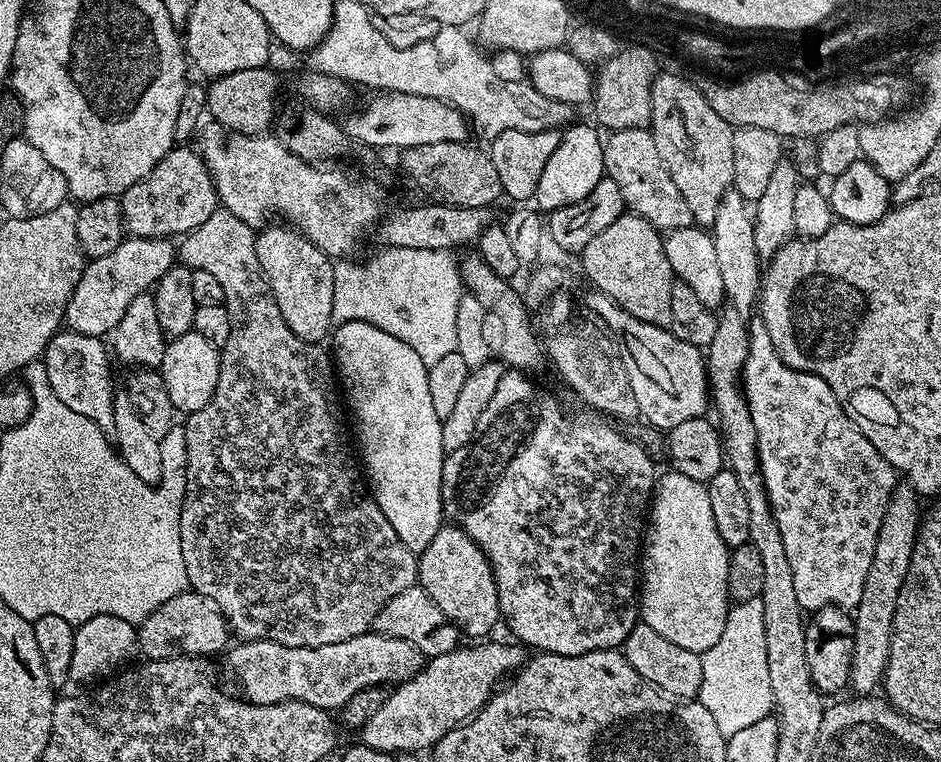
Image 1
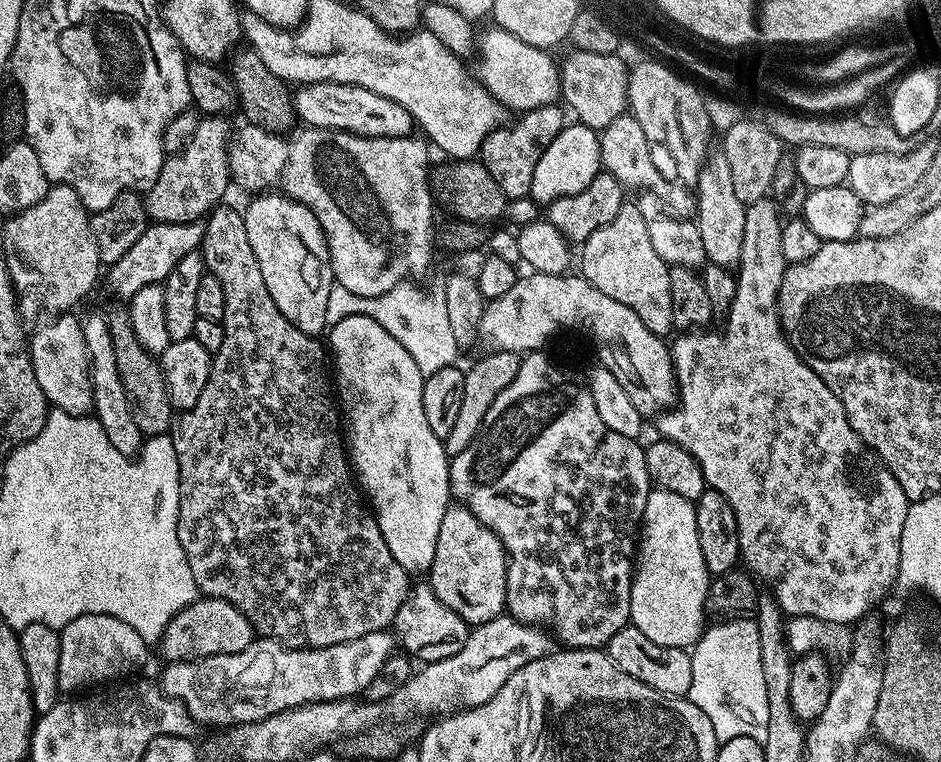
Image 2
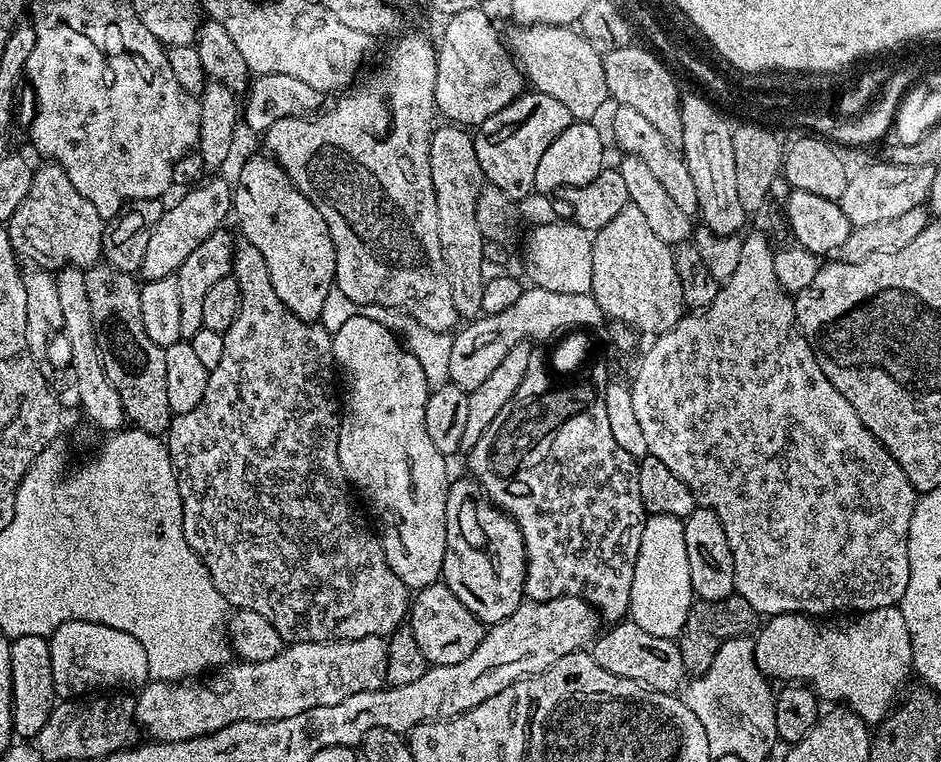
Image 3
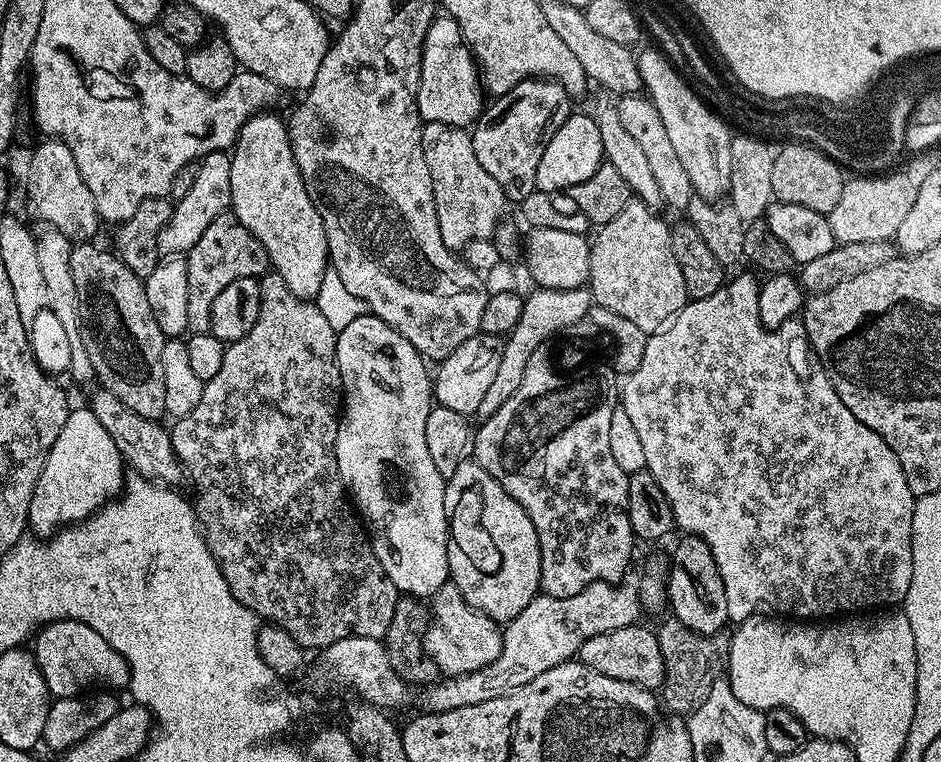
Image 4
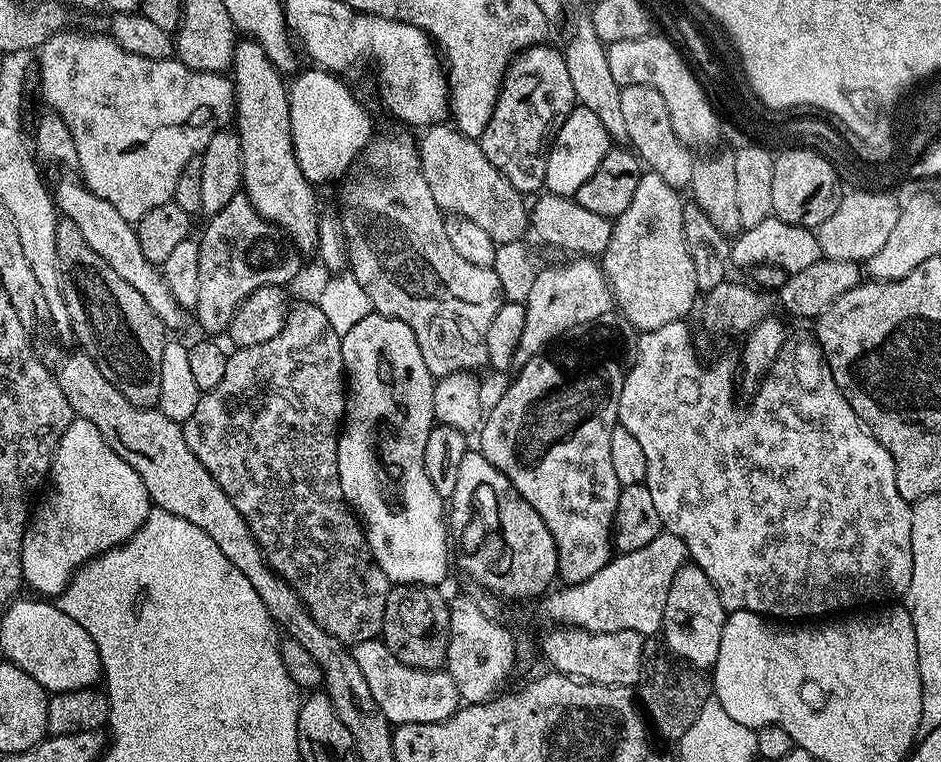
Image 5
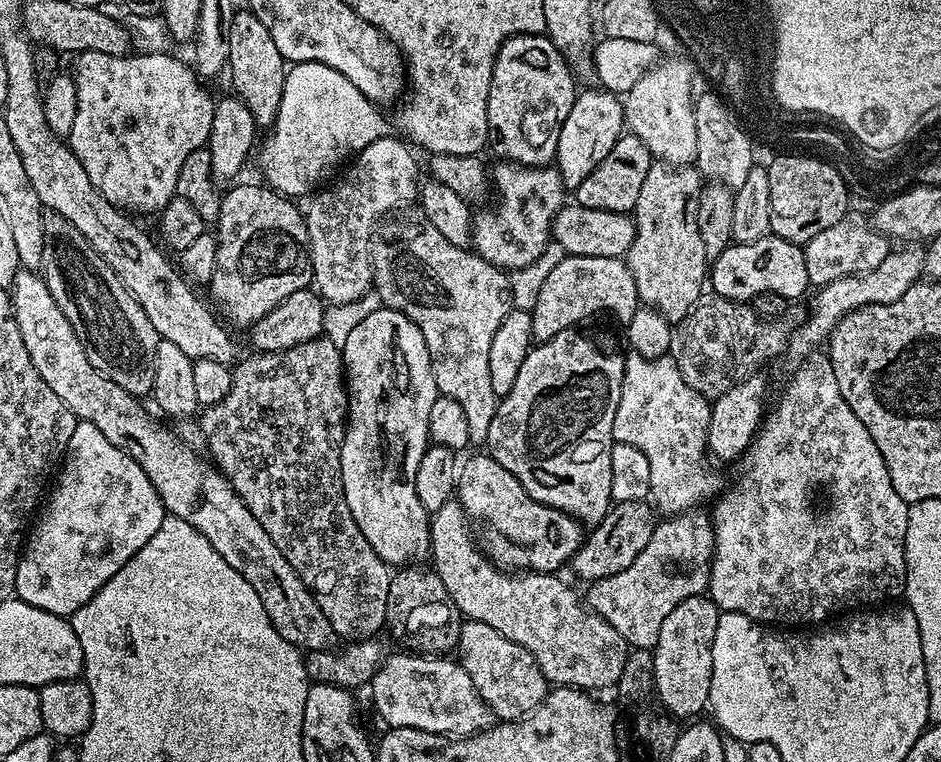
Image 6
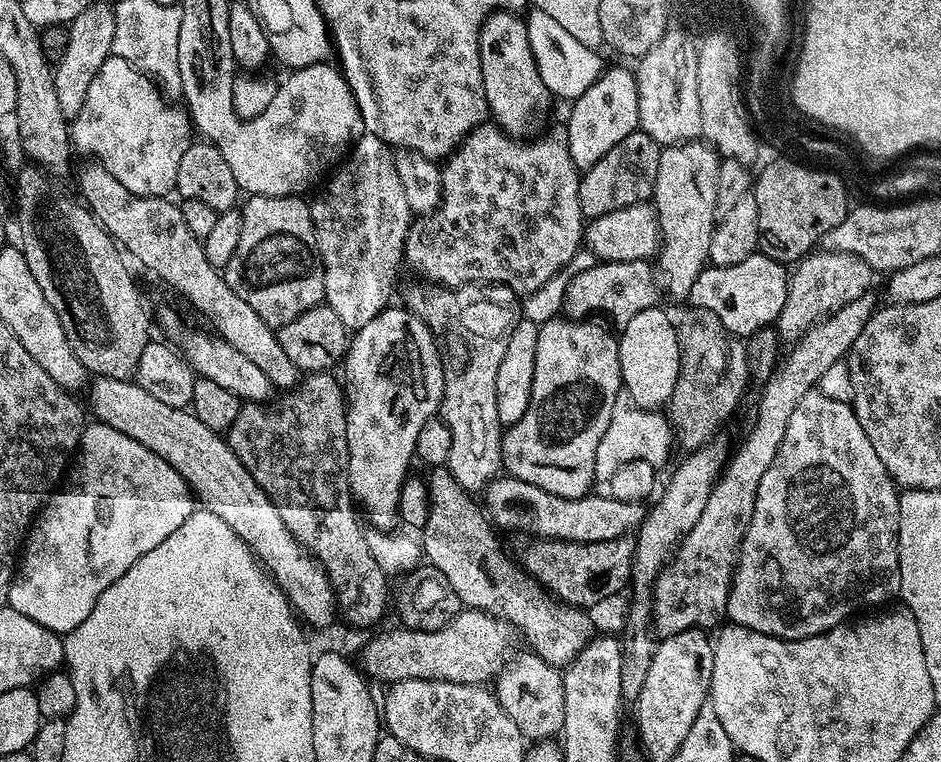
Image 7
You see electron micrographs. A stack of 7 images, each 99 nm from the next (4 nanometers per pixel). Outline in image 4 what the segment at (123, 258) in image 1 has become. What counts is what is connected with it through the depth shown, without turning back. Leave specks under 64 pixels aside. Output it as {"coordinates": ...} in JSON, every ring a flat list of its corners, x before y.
{"coordinates":[[227,151,211,152,198,161,198,178,194,181,194,186,190,186,190,191,178,201,175,201,170,216,170,222,158,234,158,250,161,257,167,258,177,254,187,254,202,238,202,233,206,231,206,226,218,218,218,214,229,211,232,207,230,198,230,162,231,155]]}

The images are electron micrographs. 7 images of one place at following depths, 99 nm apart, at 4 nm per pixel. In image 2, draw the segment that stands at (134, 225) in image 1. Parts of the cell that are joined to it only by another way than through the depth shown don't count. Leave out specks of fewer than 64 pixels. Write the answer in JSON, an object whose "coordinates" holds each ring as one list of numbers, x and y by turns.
{"coordinates":[[227,115,204,116,185,148,165,159,158,178,144,196,149,221,158,224,203,221,223,201,220,199,224,191,230,188,228,145,234,132,234,128,228,125,228,119]]}

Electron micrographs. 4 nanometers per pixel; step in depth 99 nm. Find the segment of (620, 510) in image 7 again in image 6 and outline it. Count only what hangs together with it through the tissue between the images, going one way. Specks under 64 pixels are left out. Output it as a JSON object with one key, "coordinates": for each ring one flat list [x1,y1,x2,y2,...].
{"coordinates":[[490,454,484,456,472,456,468,461,463,461,458,472,458,499,464,507,464,515,468,517,478,543,485,556,501,570,531,570,534,572,559,573,560,567,567,565,572,555,578,551,581,544,585,543,586,532,580,521,568,516,557,508,548,508,545,504,539,504]]}

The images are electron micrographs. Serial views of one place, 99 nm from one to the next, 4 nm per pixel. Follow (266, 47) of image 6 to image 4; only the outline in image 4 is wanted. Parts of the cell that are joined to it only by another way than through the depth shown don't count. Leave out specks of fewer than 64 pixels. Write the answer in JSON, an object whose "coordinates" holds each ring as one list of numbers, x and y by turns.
{"coordinates":[[272,110,257,112,242,126,236,143,230,149,230,198,231,212,236,215,238,222,262,242,268,255,271,271,277,272,286,282,286,286,298,298,315,301,318,290,322,286,322,278,329,271,328,243,326,242,326,226,322,222,322,214,310,202,310,194,304,185,302,174,298,170,298,162,294,158,294,150,290,142,288,125,285,117,275,116]]}

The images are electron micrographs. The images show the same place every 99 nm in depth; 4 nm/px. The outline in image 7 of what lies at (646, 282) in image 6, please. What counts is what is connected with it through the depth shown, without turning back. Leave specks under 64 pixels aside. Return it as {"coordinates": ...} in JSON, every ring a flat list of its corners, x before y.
{"coordinates":[[704,142,670,144,661,147,658,160,658,178,654,182,651,203,660,218,660,246,658,249,658,280,663,291,676,300,683,301,690,294,690,286,698,282,698,274,709,263,710,238,718,220,716,210,716,175,720,170,721,157,715,148]]}

